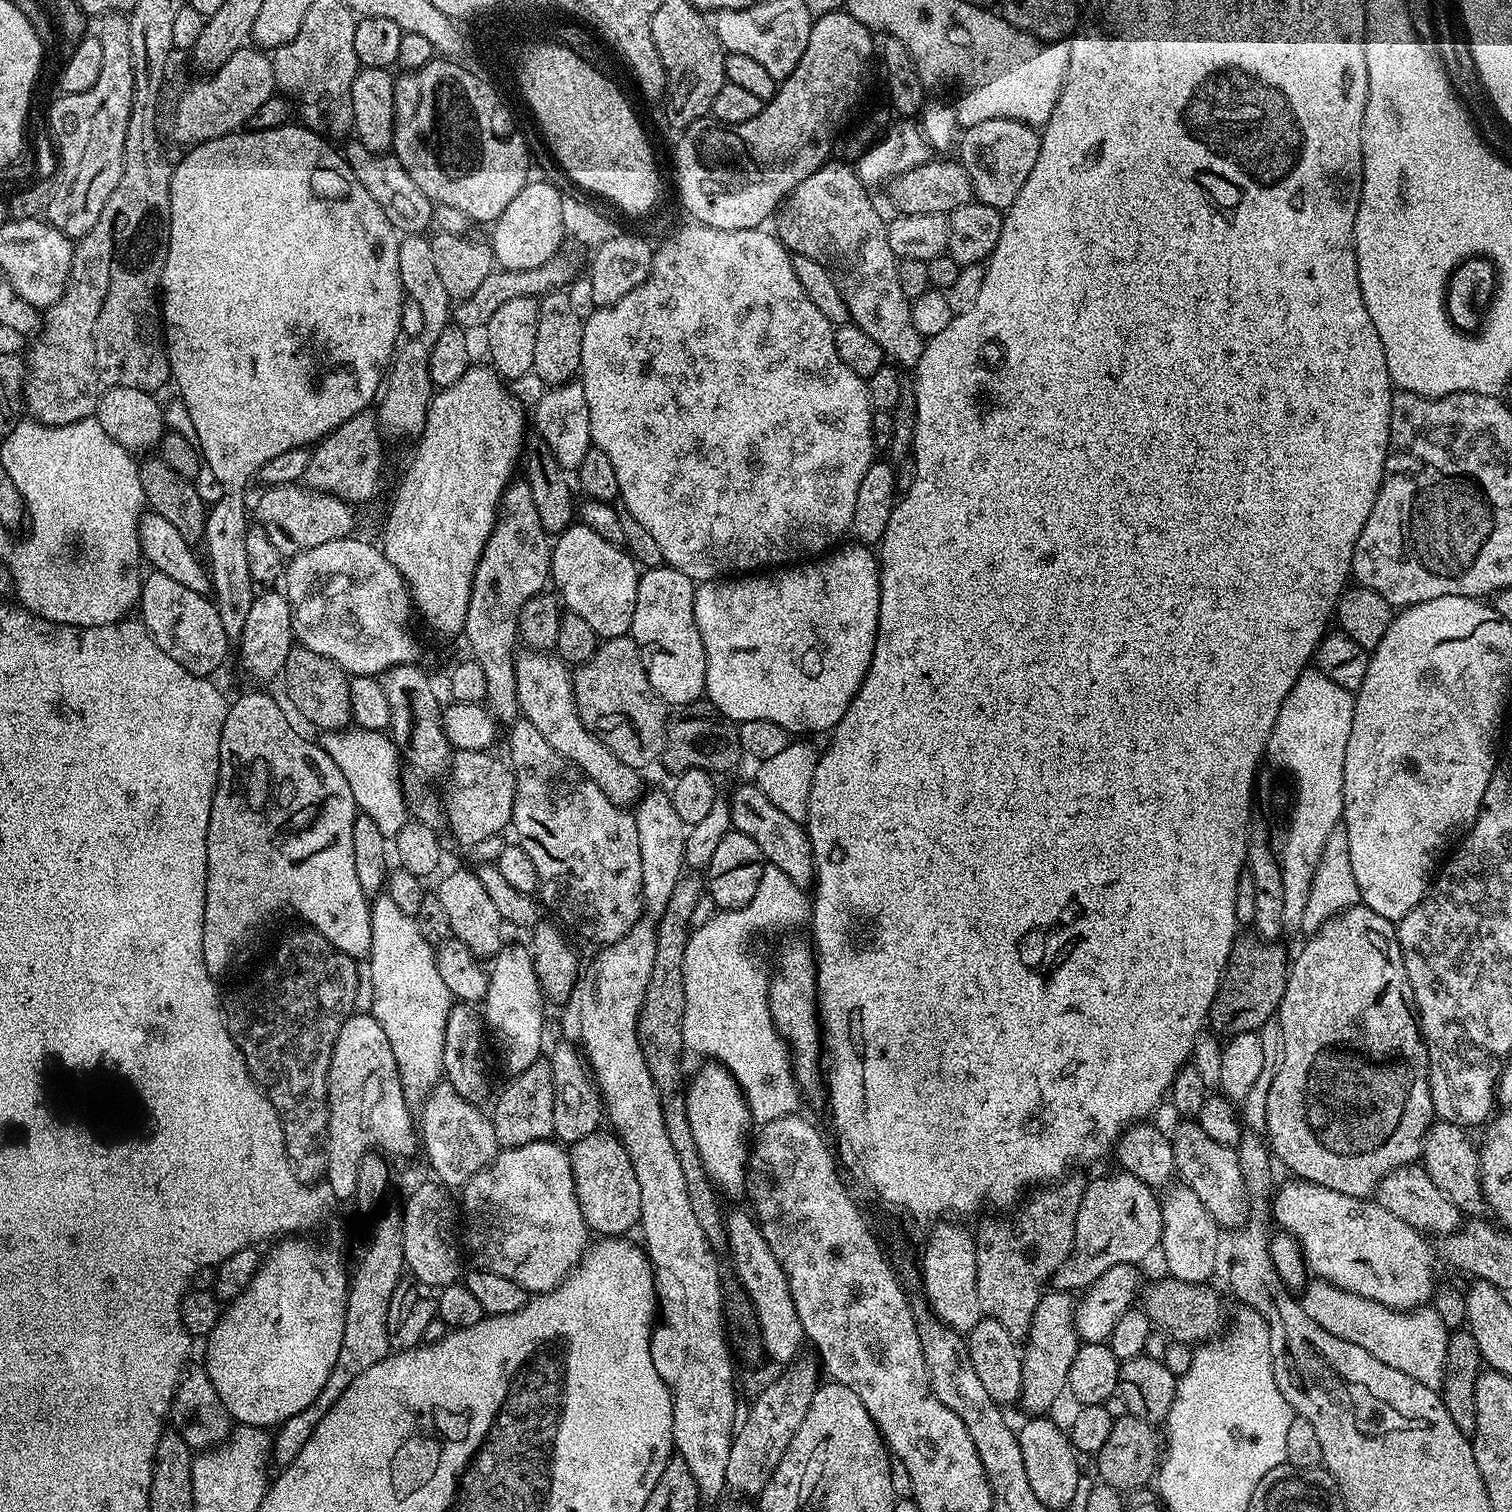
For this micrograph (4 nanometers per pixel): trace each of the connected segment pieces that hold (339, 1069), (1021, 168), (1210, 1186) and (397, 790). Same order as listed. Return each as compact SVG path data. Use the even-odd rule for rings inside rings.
M353 1014L342 1022L342 1030L338 1030L338 1038L334 1042L334 1050L330 1058L328 1071L328 1189L336 1195L337 1201L351 1201L358 1183L358 1168L362 1158L375 1146L381 1153L392 1156L408 1156L418 1148L418 1134L412 1130L410 1105L404 1099L404 1091L398 1074L398 1066L394 1062L394 1050L390 1050L390 1042L378 1026L371 1014Z
M990 118L990 122L978 122L964 128L958 140L958 161L969 174L972 195L979 203L1007 210L1018 198L1018 190L1026 186L1034 162L1038 162L1040 132L1031 124L1023 124L1010 118Z
M1198 1122L1182 1123L1186 1124L1178 1125L1176 1133L1172 1132L1170 1136L1175 1171L1184 1179L1181 1181L1191 1188L1194 1194L1198 1194L1198 1198L1204 1203L1206 1210L1212 1215L1217 1225L1243 1225L1246 1193L1235 1147L1220 1144L1214 1138L1210 1138Z
M355 726L349 727L347 730L324 732L322 738L324 738L322 747L326 750L326 754L330 754L330 758L334 758L334 766L338 766L338 770L342 770L342 778L346 778L346 782L350 782L350 794L354 794L357 809L366 818L374 821L384 837L395 838L398 830L402 830L402 826L410 819L401 788L402 757L396 751L395 744L384 732L371 732Z

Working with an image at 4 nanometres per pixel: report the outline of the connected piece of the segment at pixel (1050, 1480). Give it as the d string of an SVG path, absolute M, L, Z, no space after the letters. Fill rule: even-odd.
M1032 1418L1032 1421L1018 1432L1022 1446L1022 1462L1026 1462L1026 1478L1030 1478L1030 1487L1034 1489L1038 1502L1054 1510L1067 1509L1082 1478L1082 1472L1076 1465L1078 1453L1065 1429L1063 1432L1054 1421L1044 1419L1048 1418Z

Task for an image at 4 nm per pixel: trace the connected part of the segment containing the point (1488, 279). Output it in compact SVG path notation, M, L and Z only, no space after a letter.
M1486 253L1459 256L1456 264L1448 267L1440 288L1440 313L1442 313L1442 319L1448 323L1450 334L1465 338L1481 337L1482 330L1488 329L1490 314L1496 312L1499 285L1500 275L1496 256Z

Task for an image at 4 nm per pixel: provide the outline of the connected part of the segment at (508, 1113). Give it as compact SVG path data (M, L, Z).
M551 1059L536 1060L511 1079L501 1090L496 1105L490 1108L496 1141L504 1150L525 1148L528 1144L549 1139L554 1133L554 1074Z

